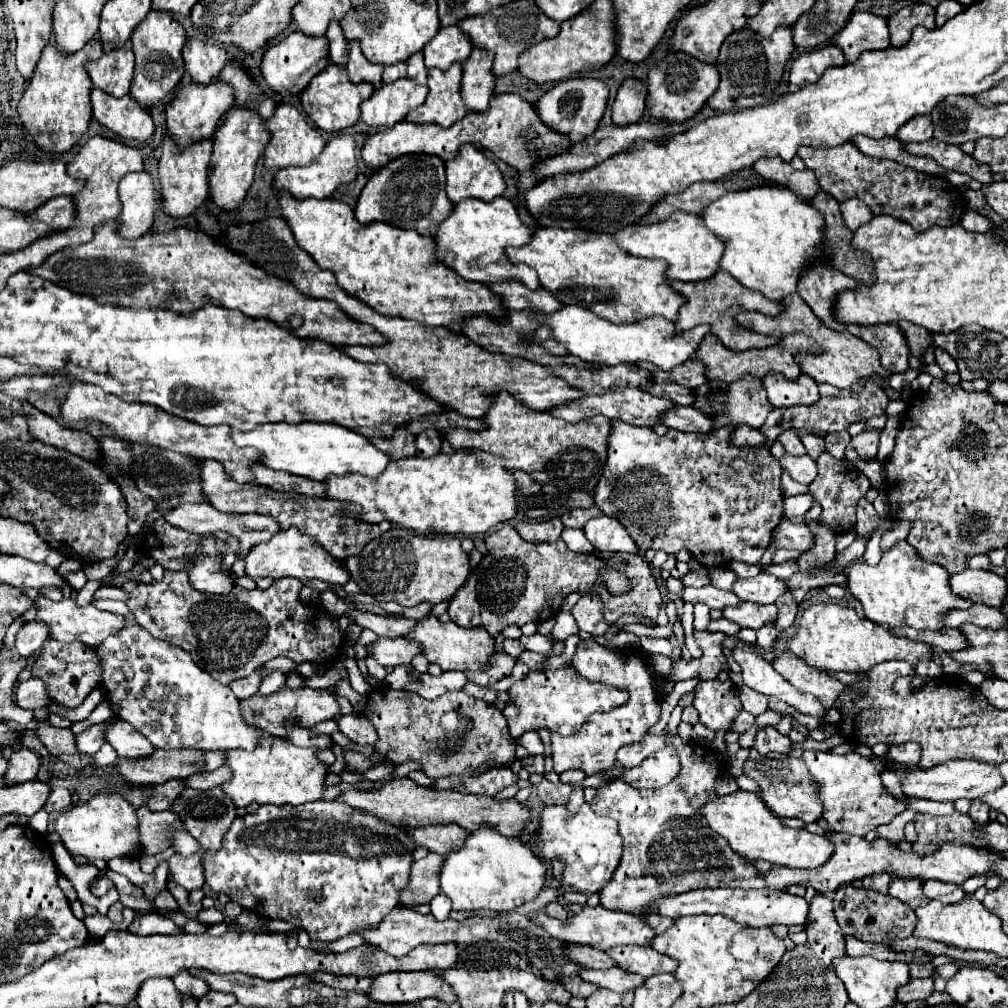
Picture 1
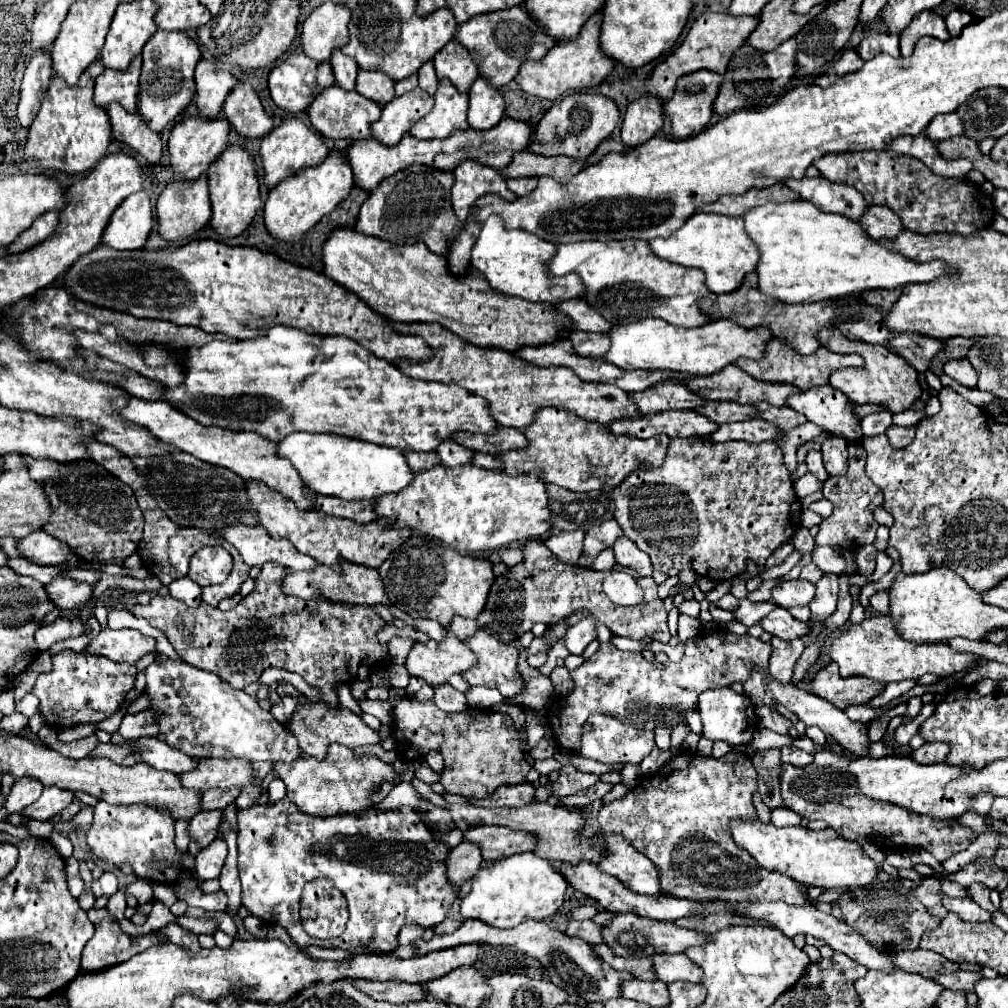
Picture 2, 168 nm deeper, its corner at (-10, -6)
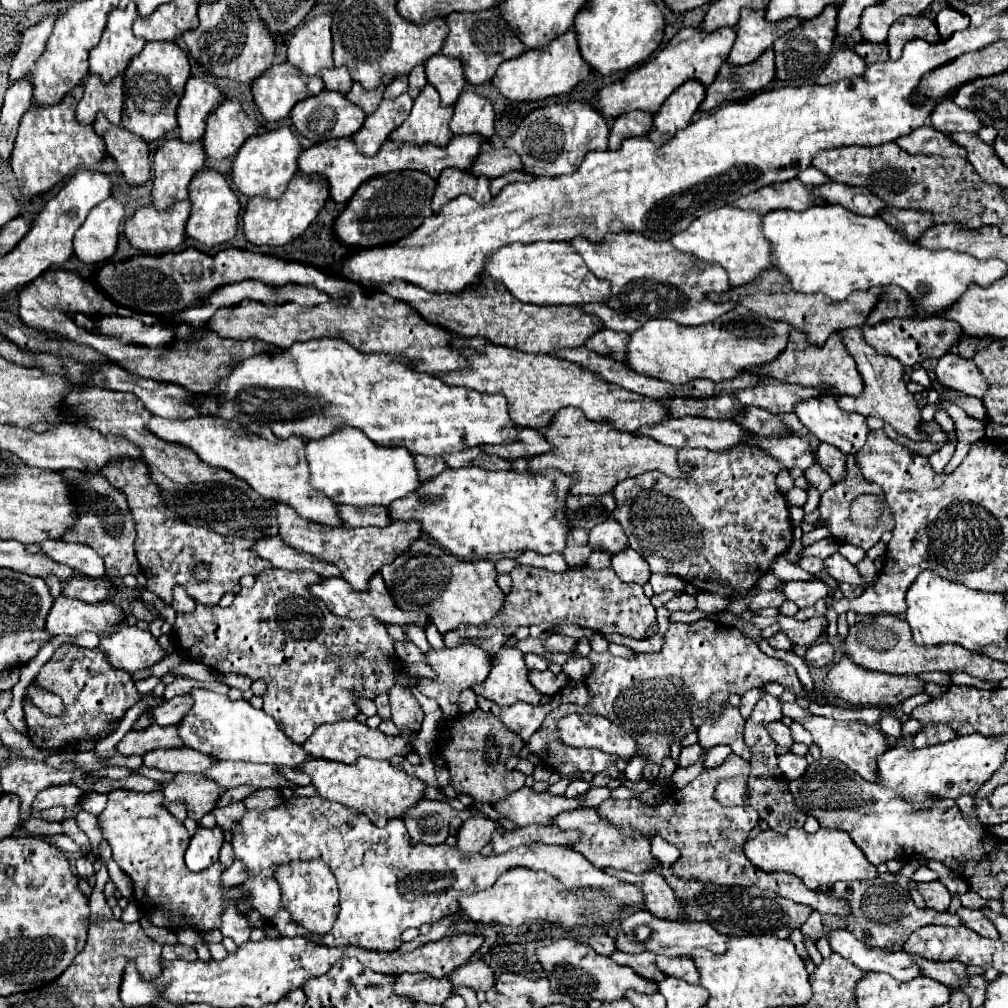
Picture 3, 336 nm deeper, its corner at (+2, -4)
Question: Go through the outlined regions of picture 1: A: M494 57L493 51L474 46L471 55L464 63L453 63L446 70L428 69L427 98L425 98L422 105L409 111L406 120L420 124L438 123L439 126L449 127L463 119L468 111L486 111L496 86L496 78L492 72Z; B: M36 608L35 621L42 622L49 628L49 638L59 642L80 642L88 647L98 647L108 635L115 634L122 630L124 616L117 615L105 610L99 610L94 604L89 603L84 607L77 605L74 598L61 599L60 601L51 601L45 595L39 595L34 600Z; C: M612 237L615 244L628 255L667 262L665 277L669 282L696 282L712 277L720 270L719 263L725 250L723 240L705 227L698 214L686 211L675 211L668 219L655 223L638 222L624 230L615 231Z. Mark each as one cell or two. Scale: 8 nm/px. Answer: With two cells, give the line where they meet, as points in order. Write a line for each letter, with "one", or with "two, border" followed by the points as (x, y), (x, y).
A: two, border (463, 63), (460, 93), (468, 110)
B: one
C: one

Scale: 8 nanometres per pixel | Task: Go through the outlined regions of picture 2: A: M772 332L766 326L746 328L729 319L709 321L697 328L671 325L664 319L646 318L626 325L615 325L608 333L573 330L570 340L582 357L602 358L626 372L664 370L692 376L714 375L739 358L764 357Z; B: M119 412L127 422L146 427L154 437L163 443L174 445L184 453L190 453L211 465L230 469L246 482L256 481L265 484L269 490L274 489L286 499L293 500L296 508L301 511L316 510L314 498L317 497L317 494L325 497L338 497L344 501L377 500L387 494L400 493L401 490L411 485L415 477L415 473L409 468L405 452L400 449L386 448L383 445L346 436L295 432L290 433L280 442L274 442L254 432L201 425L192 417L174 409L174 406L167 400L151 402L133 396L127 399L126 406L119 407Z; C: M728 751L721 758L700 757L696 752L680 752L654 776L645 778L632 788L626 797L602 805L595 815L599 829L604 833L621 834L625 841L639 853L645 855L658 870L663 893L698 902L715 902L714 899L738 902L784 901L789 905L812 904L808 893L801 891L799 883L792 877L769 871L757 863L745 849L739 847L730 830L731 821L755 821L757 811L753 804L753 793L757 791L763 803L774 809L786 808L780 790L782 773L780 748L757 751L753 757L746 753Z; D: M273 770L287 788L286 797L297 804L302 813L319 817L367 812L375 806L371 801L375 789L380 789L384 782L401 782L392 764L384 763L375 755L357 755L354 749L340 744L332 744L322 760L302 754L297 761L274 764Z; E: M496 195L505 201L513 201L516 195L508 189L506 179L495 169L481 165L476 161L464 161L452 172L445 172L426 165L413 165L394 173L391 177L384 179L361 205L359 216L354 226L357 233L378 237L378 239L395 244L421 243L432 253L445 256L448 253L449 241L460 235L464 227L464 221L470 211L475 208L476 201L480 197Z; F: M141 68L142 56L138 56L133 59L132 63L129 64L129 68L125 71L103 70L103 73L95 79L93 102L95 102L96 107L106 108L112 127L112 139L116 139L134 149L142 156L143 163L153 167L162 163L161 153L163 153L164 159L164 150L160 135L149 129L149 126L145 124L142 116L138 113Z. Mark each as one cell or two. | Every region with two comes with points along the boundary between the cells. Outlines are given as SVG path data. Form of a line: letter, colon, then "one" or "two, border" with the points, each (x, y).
A: two, border (608, 333), (610, 345), (603, 358)
B: two, border (279, 442), (277, 452), (292, 464), (305, 485), (316, 494)
C: two, border (751, 757), (750, 761), (757, 774), (757, 790)
D: one
E: two, border (452, 171), (453, 184), (450, 189), (450, 203), (454, 213), (463, 222)
F: two, border (105, 107), (109, 103), (116, 101), (129, 112), (137, 112)

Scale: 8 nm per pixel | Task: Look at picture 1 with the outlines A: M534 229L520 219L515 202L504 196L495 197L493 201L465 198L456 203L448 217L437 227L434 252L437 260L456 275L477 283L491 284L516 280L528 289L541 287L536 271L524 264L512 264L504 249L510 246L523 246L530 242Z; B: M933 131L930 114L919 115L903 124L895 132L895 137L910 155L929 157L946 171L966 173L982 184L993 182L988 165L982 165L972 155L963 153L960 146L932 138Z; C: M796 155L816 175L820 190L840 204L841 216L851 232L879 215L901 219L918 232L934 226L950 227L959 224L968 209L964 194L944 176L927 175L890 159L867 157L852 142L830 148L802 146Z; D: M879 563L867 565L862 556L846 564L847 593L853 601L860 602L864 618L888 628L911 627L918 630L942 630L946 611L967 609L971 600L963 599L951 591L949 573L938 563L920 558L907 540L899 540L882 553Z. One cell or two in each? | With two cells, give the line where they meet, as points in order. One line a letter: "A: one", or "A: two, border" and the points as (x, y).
A: one
B: two, border (932, 138), (917, 142), (906, 142), (904, 144)
C: two, border (840, 204), (849, 198), (858, 198), (874, 215)
D: one

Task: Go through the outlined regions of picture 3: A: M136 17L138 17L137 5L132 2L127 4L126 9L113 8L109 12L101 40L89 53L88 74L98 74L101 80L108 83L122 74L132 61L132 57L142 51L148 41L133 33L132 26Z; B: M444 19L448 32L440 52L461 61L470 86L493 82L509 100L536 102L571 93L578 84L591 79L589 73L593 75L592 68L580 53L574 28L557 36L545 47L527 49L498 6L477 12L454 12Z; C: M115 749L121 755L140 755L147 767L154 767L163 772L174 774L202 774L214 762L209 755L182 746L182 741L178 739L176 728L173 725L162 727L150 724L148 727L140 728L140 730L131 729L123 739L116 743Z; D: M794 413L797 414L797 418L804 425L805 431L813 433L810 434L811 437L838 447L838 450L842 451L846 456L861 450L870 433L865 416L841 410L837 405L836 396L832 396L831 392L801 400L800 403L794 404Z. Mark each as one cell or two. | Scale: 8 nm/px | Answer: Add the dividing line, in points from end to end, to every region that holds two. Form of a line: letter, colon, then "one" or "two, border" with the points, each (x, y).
A: one
B: two, border (527, 49), (517, 56), (505, 60), (496, 69), (492, 76), (492, 81)
C: two, border (182, 746), (155, 748), (148, 750), (142, 756)
D: one

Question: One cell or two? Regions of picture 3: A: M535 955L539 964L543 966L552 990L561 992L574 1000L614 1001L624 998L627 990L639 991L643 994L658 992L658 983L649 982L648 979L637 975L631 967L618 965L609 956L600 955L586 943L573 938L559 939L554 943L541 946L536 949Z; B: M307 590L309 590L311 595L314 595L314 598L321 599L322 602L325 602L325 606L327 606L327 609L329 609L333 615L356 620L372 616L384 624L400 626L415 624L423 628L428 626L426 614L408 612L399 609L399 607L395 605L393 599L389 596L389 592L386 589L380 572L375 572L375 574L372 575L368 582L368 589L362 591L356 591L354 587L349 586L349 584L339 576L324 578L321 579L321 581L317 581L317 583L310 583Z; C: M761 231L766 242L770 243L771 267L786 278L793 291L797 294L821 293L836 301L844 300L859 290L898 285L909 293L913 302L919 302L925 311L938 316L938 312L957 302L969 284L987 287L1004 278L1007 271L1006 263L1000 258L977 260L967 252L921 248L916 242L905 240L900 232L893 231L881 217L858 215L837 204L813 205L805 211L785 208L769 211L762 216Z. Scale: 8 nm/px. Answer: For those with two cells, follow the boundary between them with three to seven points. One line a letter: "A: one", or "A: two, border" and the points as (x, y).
A: one
B: one
C: one

